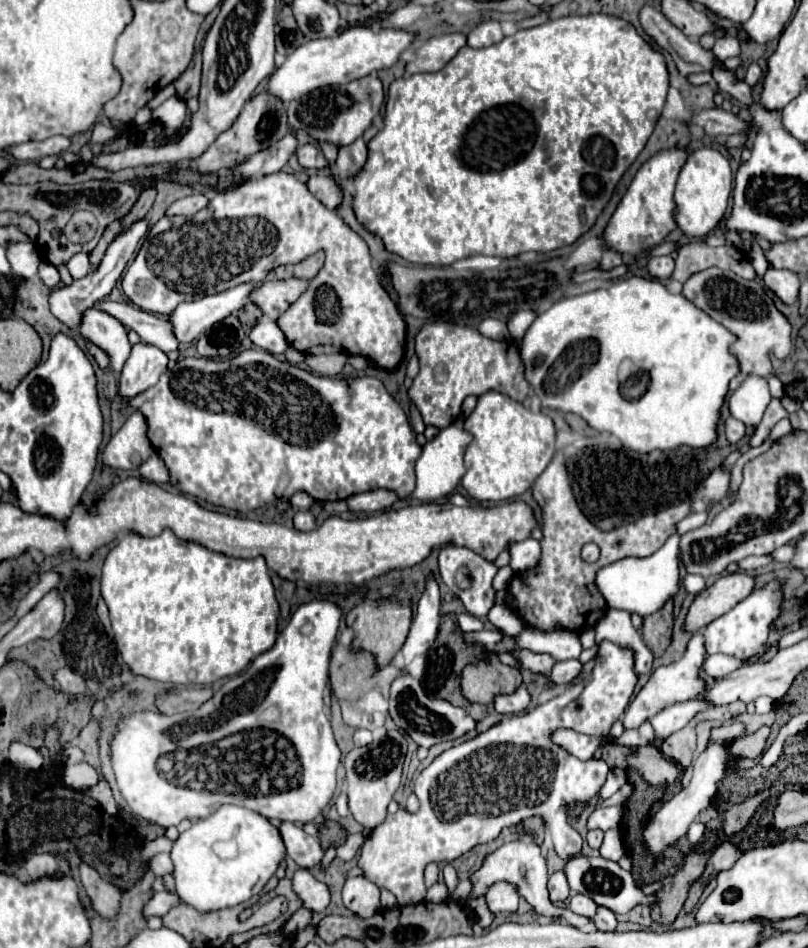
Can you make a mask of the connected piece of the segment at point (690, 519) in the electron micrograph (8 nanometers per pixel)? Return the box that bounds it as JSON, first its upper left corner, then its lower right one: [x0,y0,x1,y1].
[677,502,713,535]

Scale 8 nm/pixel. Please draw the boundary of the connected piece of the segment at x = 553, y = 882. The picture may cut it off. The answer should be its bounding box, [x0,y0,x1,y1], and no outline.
[549,871,569,903]

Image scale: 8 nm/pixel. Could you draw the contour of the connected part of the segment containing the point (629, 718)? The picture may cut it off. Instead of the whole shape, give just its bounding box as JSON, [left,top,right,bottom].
[621,633,707,729]

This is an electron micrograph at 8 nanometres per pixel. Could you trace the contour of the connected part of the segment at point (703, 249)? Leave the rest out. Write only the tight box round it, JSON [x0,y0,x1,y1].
[671,241,755,283]

